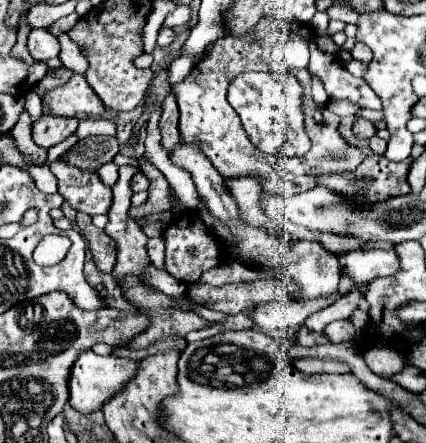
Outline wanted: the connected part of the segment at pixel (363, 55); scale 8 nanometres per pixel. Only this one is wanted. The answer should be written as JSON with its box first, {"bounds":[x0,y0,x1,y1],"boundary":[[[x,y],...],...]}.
{"bounds":[351,44,371,64],"boundary":[[[355,44],[355,48],[351,50],[351,56],[363,64],[369,64],[371,62],[371,50],[365,46],[365,44]]]}

